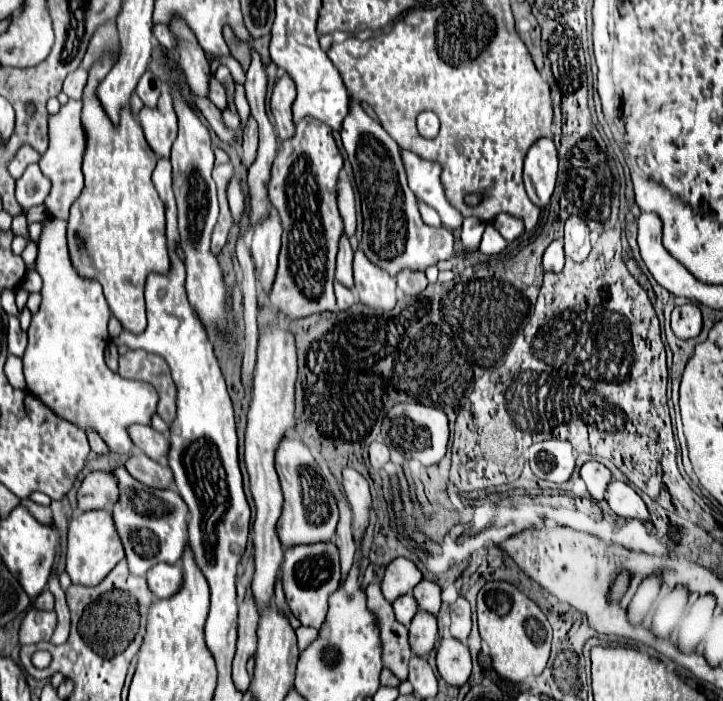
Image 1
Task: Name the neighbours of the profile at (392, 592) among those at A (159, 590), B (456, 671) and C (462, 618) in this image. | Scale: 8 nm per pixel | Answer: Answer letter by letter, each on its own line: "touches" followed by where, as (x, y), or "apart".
A: apart
B: apart
C: apart

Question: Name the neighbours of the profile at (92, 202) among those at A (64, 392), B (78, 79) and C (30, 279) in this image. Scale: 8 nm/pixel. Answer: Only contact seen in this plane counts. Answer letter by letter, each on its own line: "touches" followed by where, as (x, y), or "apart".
A: touches (85, 275)
B: touches (84, 85)
C: apart

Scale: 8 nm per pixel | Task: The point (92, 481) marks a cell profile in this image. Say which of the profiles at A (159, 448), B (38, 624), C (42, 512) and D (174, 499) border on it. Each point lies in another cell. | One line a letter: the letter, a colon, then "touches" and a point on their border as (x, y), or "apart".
A: apart
B: apart
C: apart
D: touches (118, 489)

